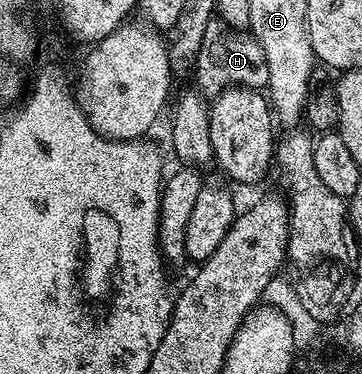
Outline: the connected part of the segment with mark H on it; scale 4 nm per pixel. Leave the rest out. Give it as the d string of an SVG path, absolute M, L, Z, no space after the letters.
M220 17L210 19L203 35L202 47L195 58L196 65L197 84L195 87L205 97L222 95L228 87L265 89L268 85L268 69L264 51L256 36L229 26Z

